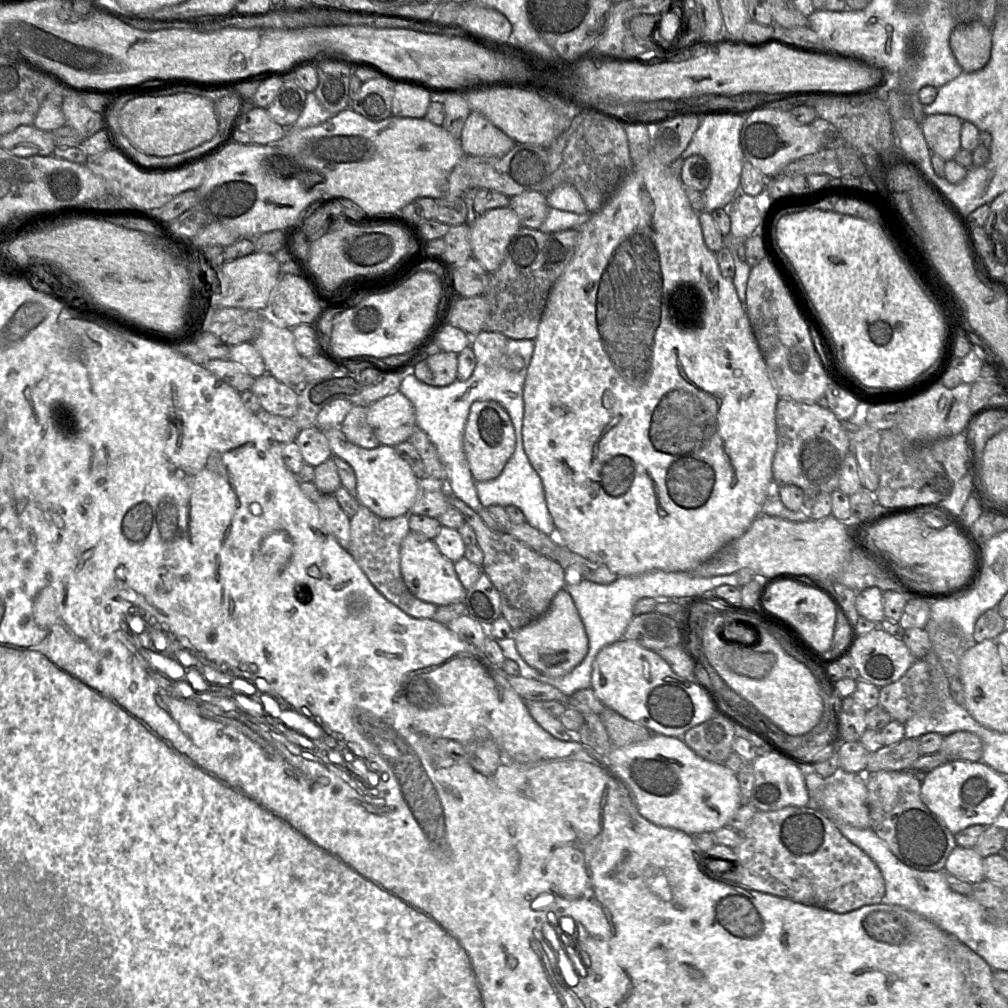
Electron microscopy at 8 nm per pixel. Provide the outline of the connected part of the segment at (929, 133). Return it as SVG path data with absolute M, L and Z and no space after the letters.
M933 114L926 116L921 129L924 139L932 153L943 160L953 160L961 149L960 133L963 121L950 114Z

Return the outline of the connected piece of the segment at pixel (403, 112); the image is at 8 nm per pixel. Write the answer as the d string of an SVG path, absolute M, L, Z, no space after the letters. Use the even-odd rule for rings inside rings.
M406 84L394 85L391 113L395 117L425 118L433 97L425 90Z

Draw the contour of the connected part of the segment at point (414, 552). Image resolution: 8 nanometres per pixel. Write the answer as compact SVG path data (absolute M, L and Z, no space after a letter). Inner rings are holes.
M409 532L401 544L400 570L409 591L422 601L436 606L465 602L467 591L457 577L454 562L442 555L433 540Z

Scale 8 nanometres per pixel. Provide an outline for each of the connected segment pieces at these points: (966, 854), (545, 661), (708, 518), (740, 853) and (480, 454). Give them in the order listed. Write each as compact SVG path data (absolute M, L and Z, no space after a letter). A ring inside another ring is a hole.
M956 846L947 858L945 871L972 884L985 880L983 858L973 849Z
M560 590L547 612L538 620L513 633L516 649L523 660L542 674L558 678L577 667L588 652L588 637L571 595Z
M651 140L649 155L644 157L640 163L632 166L631 171L624 177L613 195L599 211L592 213L590 219L580 228L576 252L549 293L538 326L538 333L533 341L534 351L528 366L523 388L523 449L532 467L541 479L547 509L557 531L555 538L558 538L558 541L571 552L592 562L606 565L611 572L617 574L619 577L636 576L649 571L693 572L698 566L708 561L728 543L741 537L749 529L752 522L762 514L762 506L771 494L773 483L772 461L777 447L776 405L780 397L769 376L766 363L745 308L738 298L733 280L729 280L722 275L716 254L710 251L705 244L699 221L699 212L691 206L681 176L672 173L669 165L664 165L656 159L651 150Z
M810 802L808 807L787 806L776 811L757 811L746 829L739 833L741 834L740 845L736 848L731 848L736 854L736 861L730 862L734 867L728 872L724 870L720 872L720 874L716 874L720 875L723 880L742 885L744 888L750 888L751 890L765 894L790 899L805 905L825 908L840 914L851 912L865 905L879 904L885 896L886 888L884 878L875 862L864 851L845 838L836 827L835 822L829 818L825 812L813 805L812 802Z
M494 401L473 402L464 429L463 447L475 482L496 479L515 449L514 427L505 409Z

